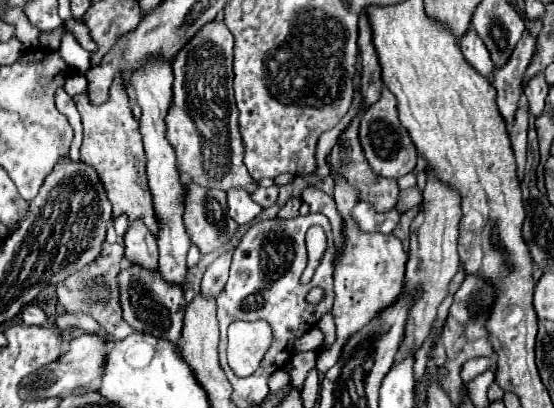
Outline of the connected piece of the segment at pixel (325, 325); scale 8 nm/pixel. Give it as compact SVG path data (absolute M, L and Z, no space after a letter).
M329 312L321 316L321 322L317 324L317 328L325 334L325 344L323 346L329 348L335 342L335 324L333 324L333 318L331 318Z

